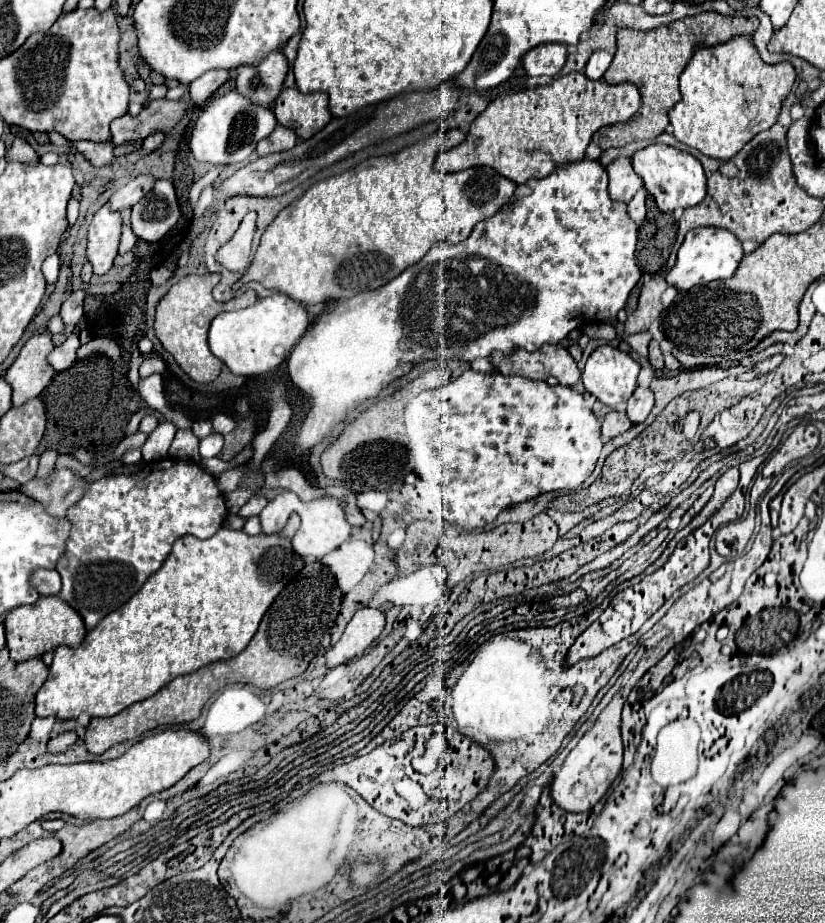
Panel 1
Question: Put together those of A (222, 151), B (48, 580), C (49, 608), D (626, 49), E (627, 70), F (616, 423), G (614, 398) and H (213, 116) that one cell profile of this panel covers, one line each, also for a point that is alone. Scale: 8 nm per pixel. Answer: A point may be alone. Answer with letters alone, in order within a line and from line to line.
A H
B
C
D E
F
G

